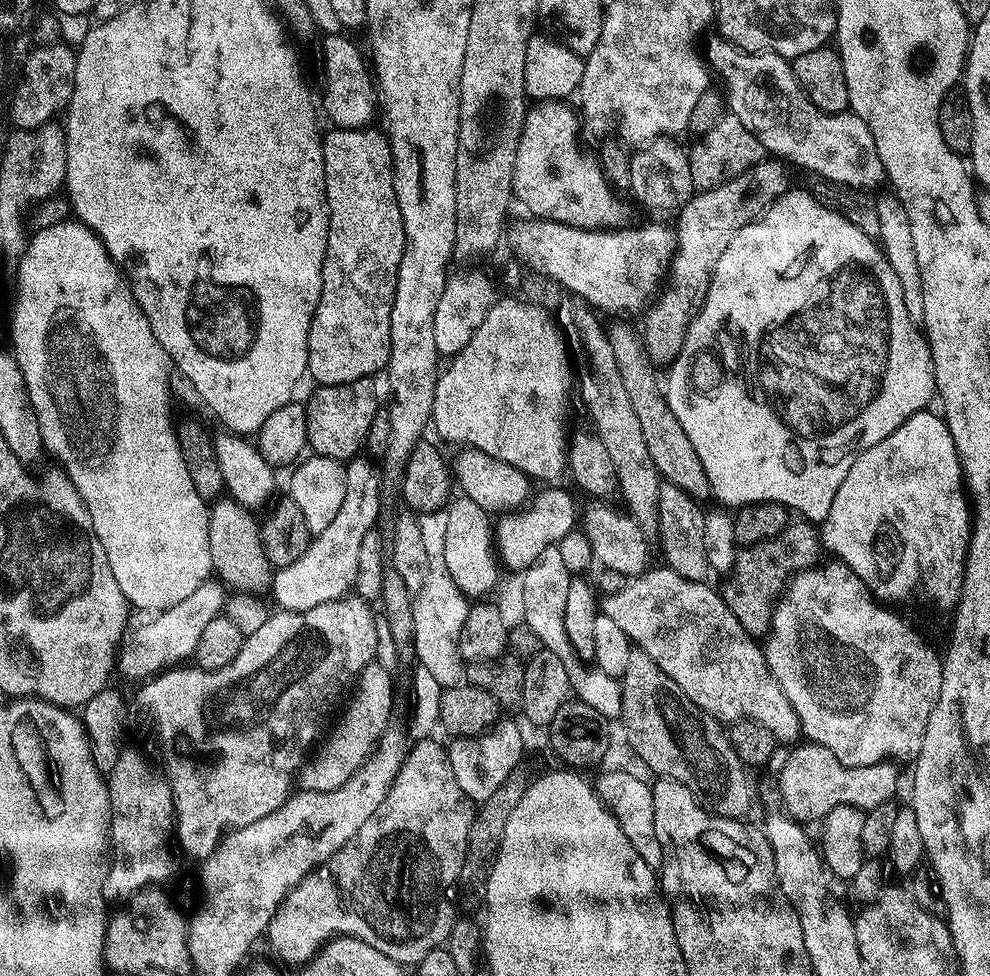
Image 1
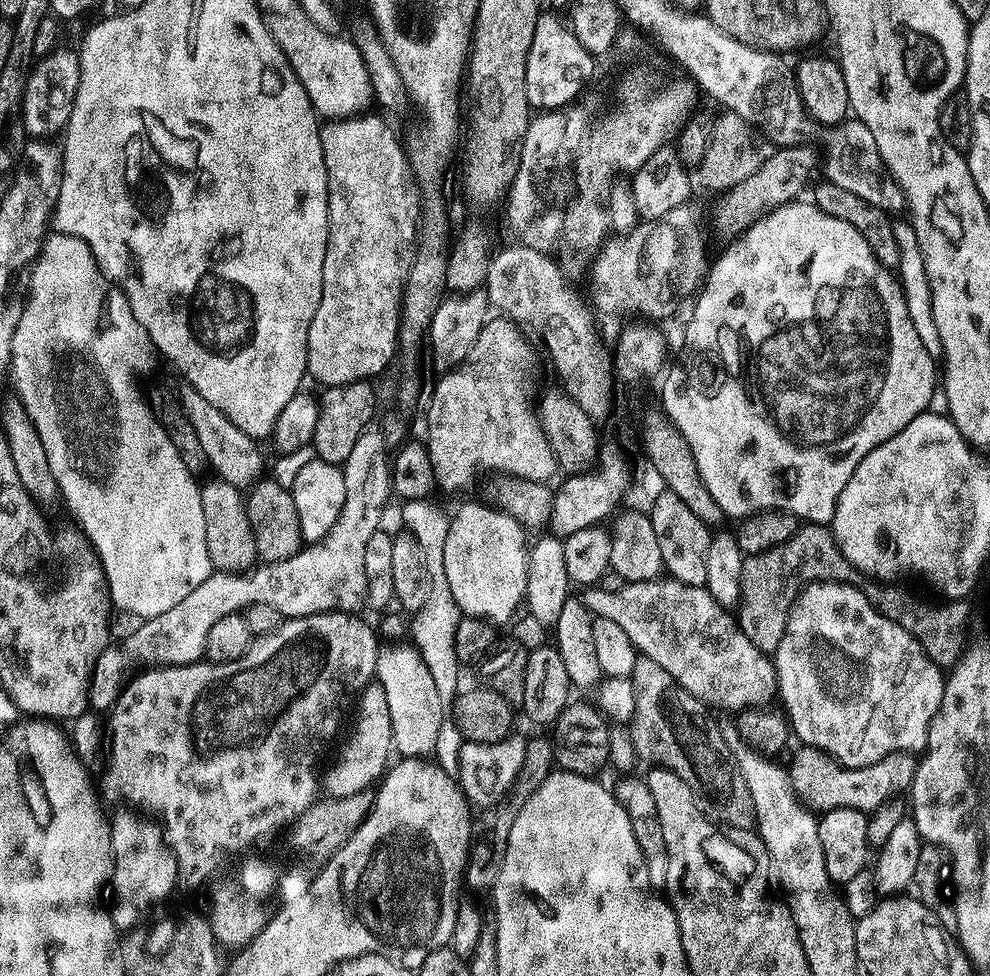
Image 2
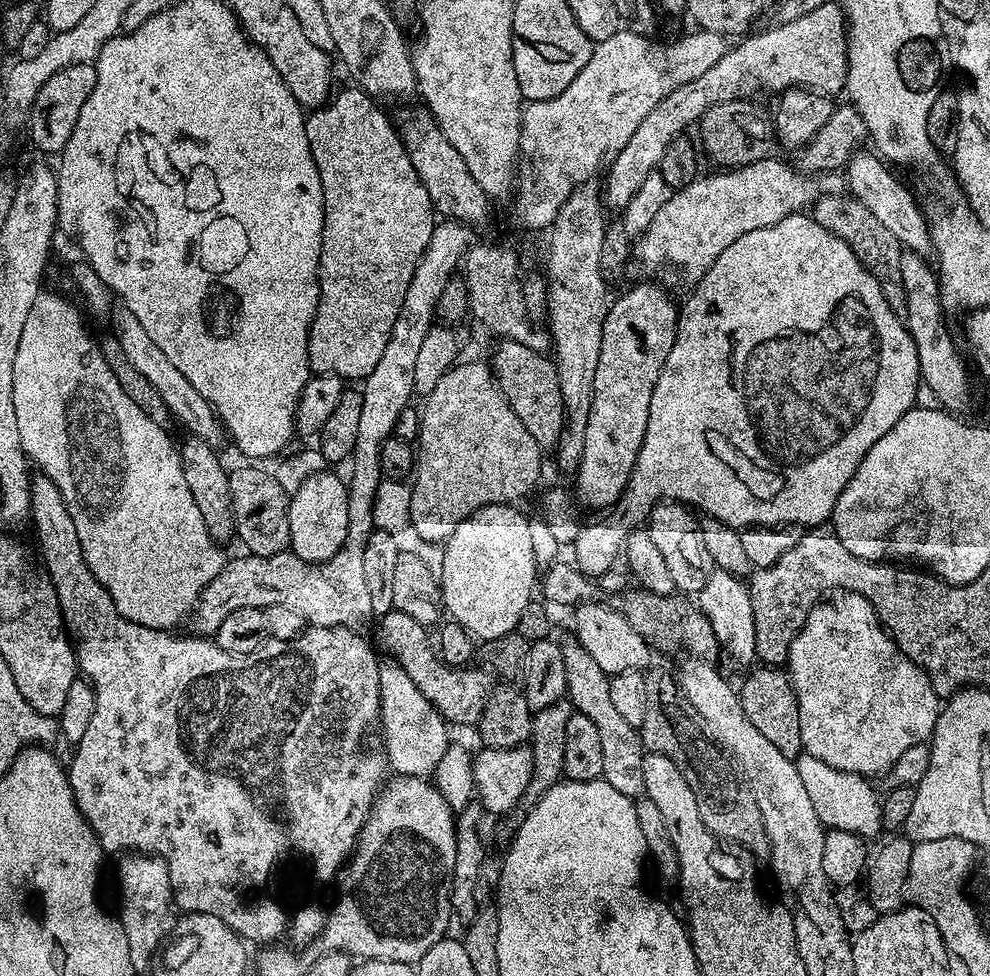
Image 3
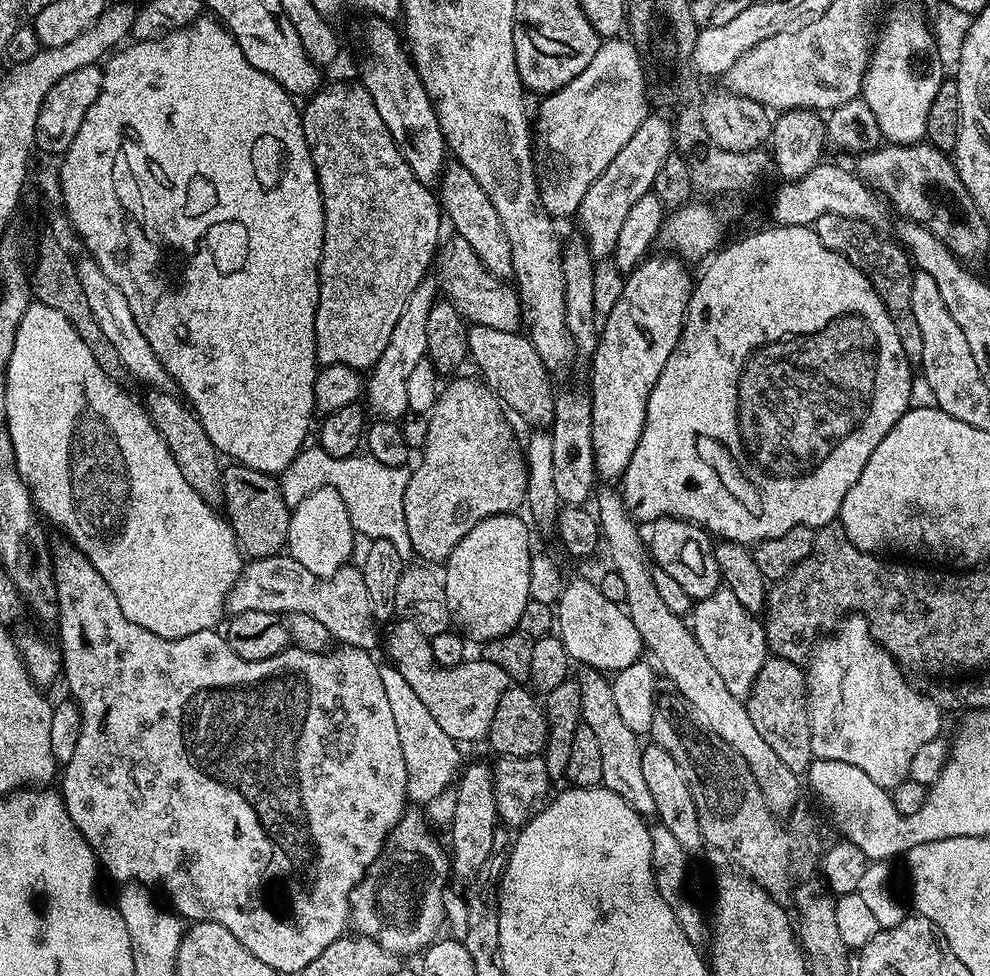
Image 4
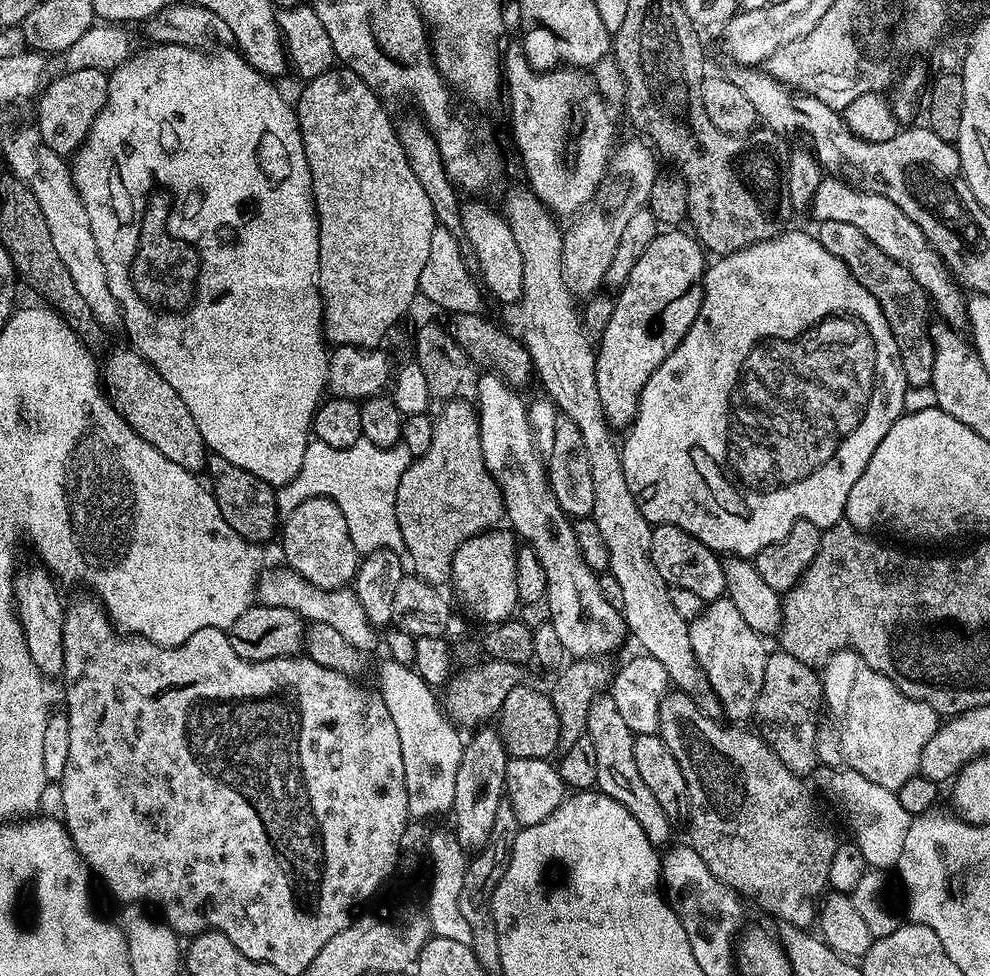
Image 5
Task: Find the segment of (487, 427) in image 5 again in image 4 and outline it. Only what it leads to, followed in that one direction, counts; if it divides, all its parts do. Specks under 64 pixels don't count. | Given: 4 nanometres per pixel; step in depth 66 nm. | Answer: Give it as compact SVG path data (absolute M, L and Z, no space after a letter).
M569 579L560 590L554 613L560 641L568 651L569 661L576 663L577 660L577 665L596 668L605 674L615 674L637 663L643 657L640 655L645 655L644 639L638 634L638 626L634 626L621 605L603 596L593 581L591 584L588 580Z

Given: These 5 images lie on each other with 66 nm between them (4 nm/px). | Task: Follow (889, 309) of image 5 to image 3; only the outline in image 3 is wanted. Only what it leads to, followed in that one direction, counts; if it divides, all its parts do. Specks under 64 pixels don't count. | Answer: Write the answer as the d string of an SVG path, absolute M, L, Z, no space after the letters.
M824 192L810 209L810 214L826 230L830 230L838 238L842 238L852 250L857 258L874 274L876 281L882 286L882 294L886 302L896 311L897 316L907 317L906 310L906 290L902 286L902 249L898 238L862 206L856 197L851 194L841 194L840 192Z

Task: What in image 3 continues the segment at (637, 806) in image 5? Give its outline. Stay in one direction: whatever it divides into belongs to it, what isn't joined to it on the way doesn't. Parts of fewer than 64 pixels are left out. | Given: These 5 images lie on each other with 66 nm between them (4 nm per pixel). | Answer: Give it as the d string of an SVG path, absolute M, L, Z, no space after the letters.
M569 638L560 644L562 658L566 658L566 696L575 711L586 714L590 722L594 722L599 736L602 738L602 770L603 780L618 794L626 794L633 798L644 796L644 779L642 778L642 758L646 755L646 749L640 740L639 731L625 722L622 714L614 707L614 701L610 699L611 679L607 672L590 658L580 641Z

